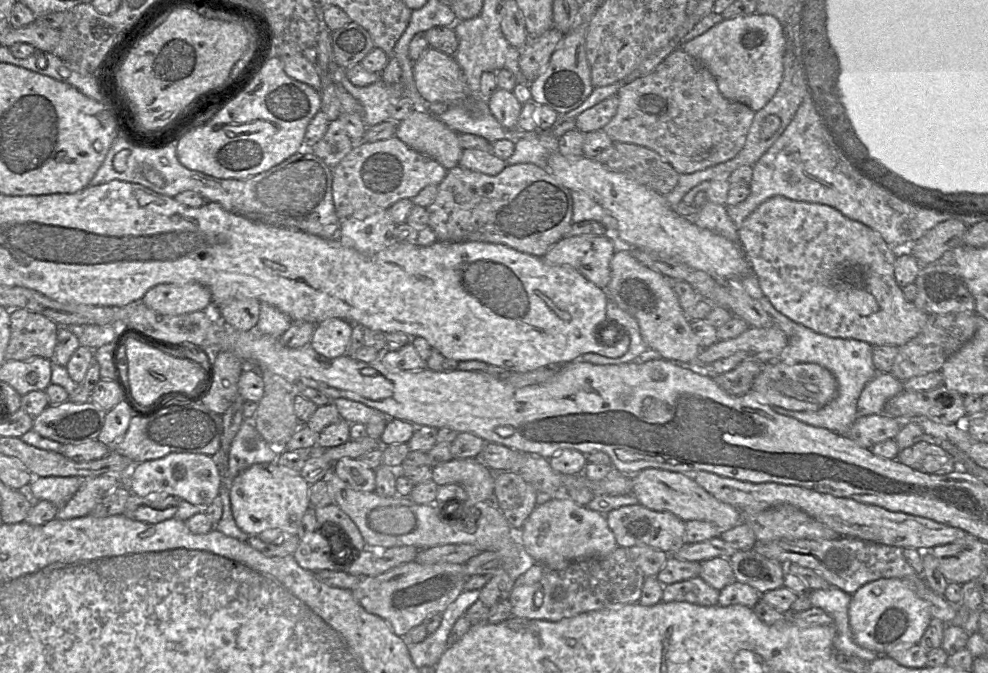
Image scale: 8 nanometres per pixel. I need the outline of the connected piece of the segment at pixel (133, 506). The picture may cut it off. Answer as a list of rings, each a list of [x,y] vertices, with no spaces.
[[[131,494],[123,515],[132,520],[157,524],[174,518],[181,500],[175,496],[139,497]]]

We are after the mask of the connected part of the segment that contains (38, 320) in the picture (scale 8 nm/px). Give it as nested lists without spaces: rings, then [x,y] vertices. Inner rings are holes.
[[[27,309],[10,310],[10,341],[5,360],[33,357],[53,359],[60,326],[50,318]]]

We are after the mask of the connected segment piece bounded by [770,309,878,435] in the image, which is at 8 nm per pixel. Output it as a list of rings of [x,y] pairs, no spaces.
[[[773,310],[770,316],[787,337],[787,346],[782,353],[782,359],[794,363],[815,363],[829,370],[837,381],[835,397],[824,407],[813,412],[790,411],[777,406],[771,406],[778,414],[794,418],[804,424],[826,428],[839,435],[847,435],[858,416],[858,399],[866,384],[878,373],[872,361],[870,344],[855,339],[833,338],[818,334],[809,328],[790,320],[785,315]]]

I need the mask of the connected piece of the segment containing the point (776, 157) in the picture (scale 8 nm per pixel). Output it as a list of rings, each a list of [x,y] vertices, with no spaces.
[[[808,95],[804,97],[783,134],[753,165],[749,188],[748,197],[735,206],[708,201],[697,207],[694,217],[684,218],[742,247],[738,228],[744,220],[767,199],[783,196],[794,201],[832,207],[848,219],[860,222],[877,232],[891,248],[896,250],[911,245],[940,223],[949,220],[960,221],[961,217],[965,217],[957,214],[941,214],[908,204],[859,175],[823,128]]]

